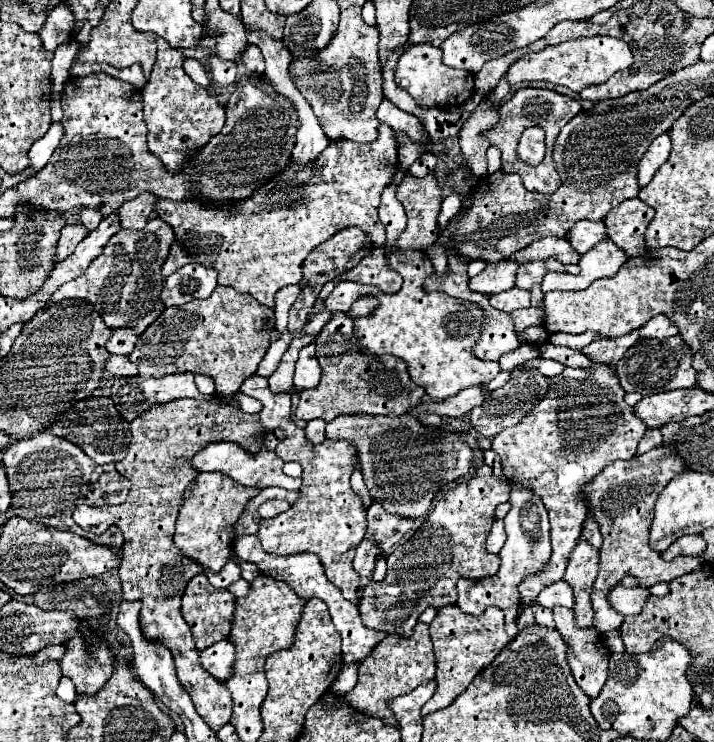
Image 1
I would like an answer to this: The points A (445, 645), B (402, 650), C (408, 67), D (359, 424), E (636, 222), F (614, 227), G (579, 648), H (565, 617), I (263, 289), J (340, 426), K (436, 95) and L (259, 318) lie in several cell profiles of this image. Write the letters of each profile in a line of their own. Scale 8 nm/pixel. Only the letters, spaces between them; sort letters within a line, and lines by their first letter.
A
B
C K
D J
E F
G H
I
L

